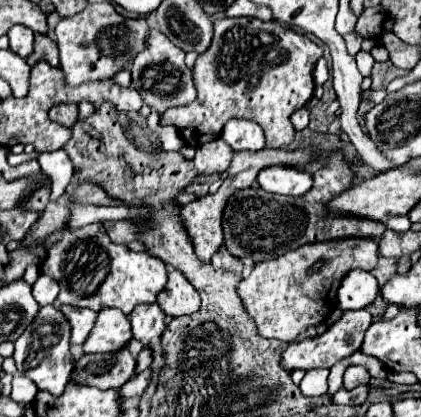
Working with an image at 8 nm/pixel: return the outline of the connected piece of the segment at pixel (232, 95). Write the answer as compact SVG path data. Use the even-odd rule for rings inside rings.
M219 18L213 24L213 42L209 50L205 50L205 54L199 54L193 66L197 100L189 106L167 110L161 118L161 124L175 126L183 136L185 144L201 146L205 142L215 140L229 118L249 118L265 130L269 148L283 148L295 138L291 114L313 96L315 82L311 72L321 54L323 50L307 36L293 32L275 20L261 22L259 18Z

